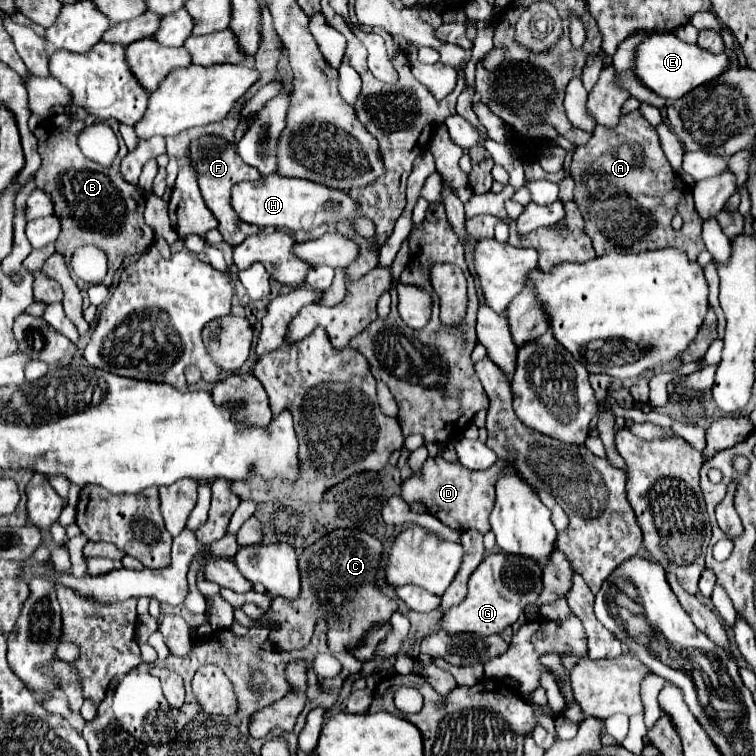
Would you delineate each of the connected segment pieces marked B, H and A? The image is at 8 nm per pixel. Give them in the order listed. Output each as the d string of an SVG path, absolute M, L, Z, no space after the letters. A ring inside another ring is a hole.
M54 114L54 116L48 116L44 122L40 122L40 126L34 130L36 138L38 138L38 152L42 156L42 166L36 174L36 184L38 188L42 188L54 202L54 214L60 218L60 224L62 224L62 232L58 236L58 242L56 242L56 252L60 252L66 262L70 264L70 258L72 258L72 252L78 248L78 246L84 246L84 244L94 244L96 248L104 250L106 256L108 256L108 274L104 278L104 284L110 286L112 284L112 276L114 272L118 270L118 266L122 264L122 260L134 252L138 252L138 238L134 238L136 234L136 220L140 220L140 210L138 206L134 206L134 196L138 196L138 200L142 200L142 192L140 188L128 184L122 180L120 176L120 158L128 152L122 138L120 140L120 150L122 154L118 154L118 158L112 162L112 166L104 168L92 160L88 160L80 148L78 148L78 136L80 132L92 122L92 118L88 120L76 120L72 118L70 114Z
M264 176L256 182L240 182L232 188L232 208L236 214L248 222L258 226L276 226L286 230L314 230L320 224L336 226L348 216L354 214L358 202L344 190L328 188L324 184L314 184L310 180L300 178L282 178L282 176Z
M638 110L620 118L616 128L594 128L594 134L588 144L582 144L572 154L570 176L576 182L574 202L586 222L586 232L592 238L594 250L598 256L610 252L646 252L658 248L682 248L690 260L696 260L698 254L706 248L702 240L702 220L696 216L692 188L682 182L682 178L668 164L656 130L640 116ZM680 214L684 224L680 230L672 230L672 216Z

